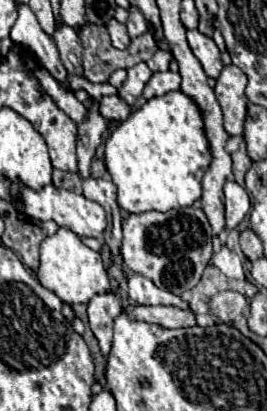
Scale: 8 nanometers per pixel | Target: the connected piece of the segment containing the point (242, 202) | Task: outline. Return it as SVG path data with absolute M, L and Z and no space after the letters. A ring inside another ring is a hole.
M228 181L224 185L226 195L226 229L236 229L238 223L248 215L250 211L250 197L244 187L240 187L234 181Z

